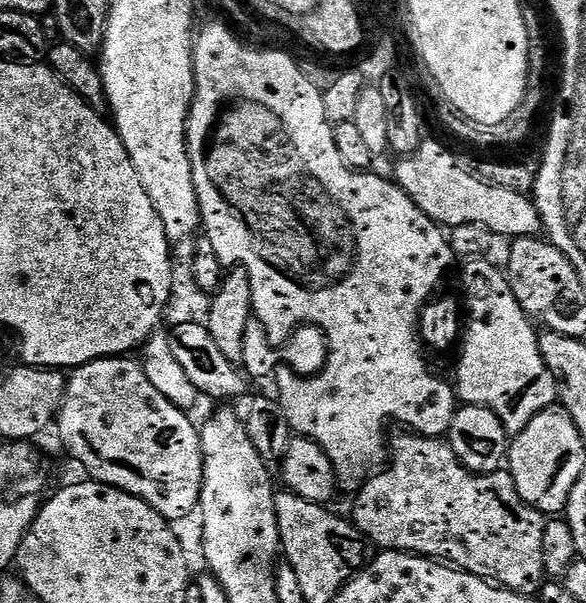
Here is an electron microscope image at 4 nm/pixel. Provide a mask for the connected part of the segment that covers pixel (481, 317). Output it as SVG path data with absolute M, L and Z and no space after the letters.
M480 257L462 264L461 287L466 294L467 311L473 317L473 322L469 324L467 334L463 337L463 350L459 352L453 386L464 404L487 407L497 413L508 436L514 437L522 433L525 425L529 425L529 421L533 421L537 413L541 413L546 407L556 406L559 390L553 373L549 373L549 365L545 365L545 357L541 357L536 324L527 318L517 297L513 297L513 289L506 274L500 268L498 271L491 261L490 258Z

